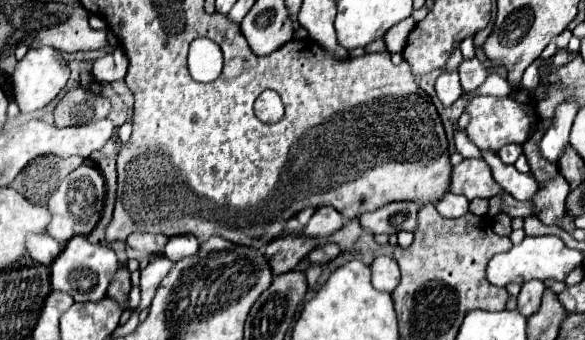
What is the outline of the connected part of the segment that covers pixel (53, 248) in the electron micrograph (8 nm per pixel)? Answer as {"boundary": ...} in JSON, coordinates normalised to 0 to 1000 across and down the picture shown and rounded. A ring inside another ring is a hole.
{"boundary":[[[58,691],[48,709],[48,744],[51,756],[58,756],[62,774],[85,785],[92,774],[92,762],[106,744],[106,721],[99,709],[92,709],[85,691]]]}

